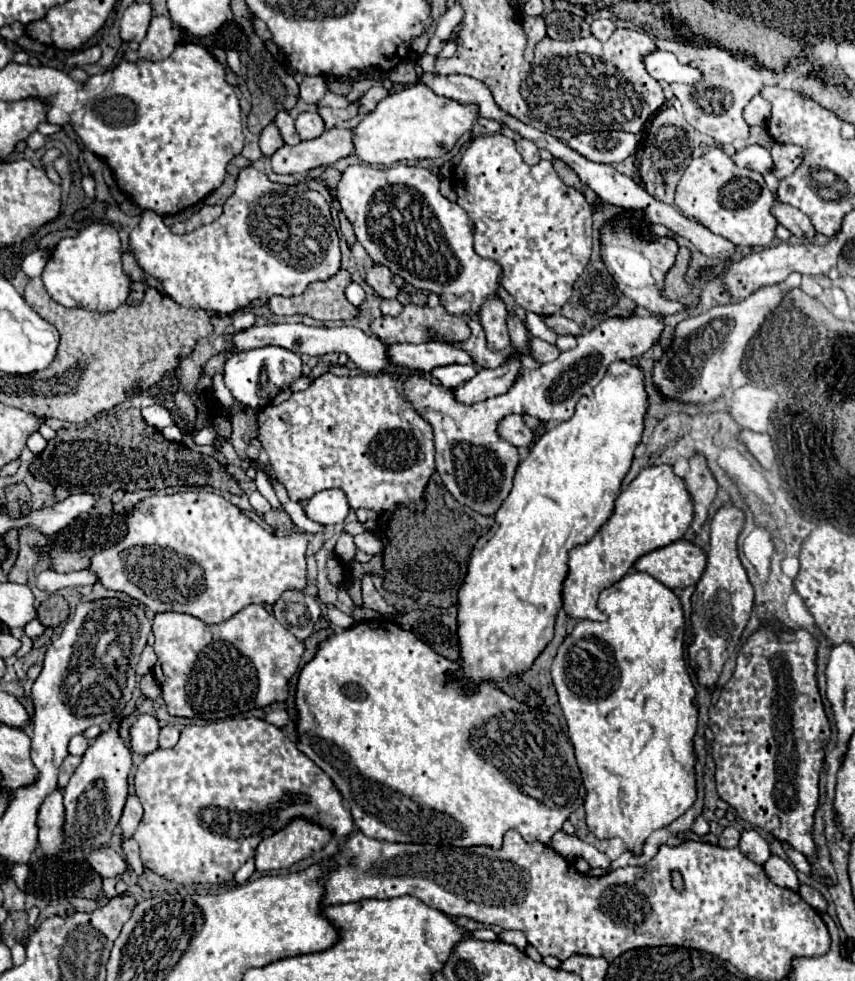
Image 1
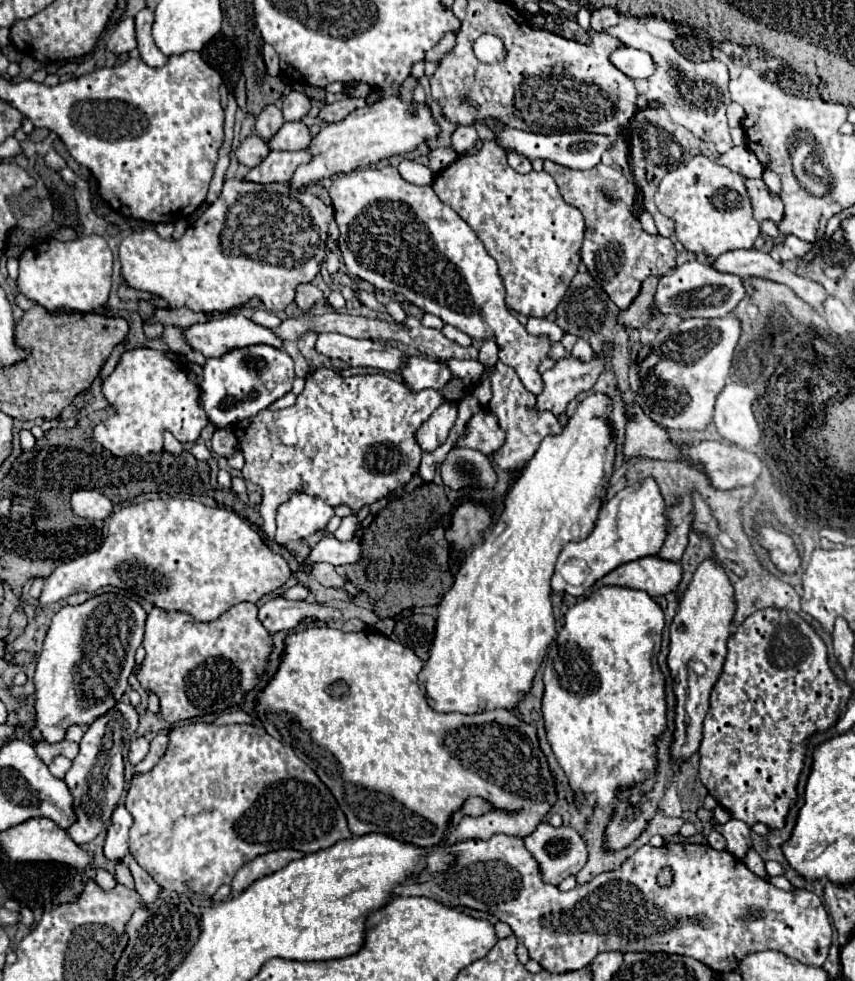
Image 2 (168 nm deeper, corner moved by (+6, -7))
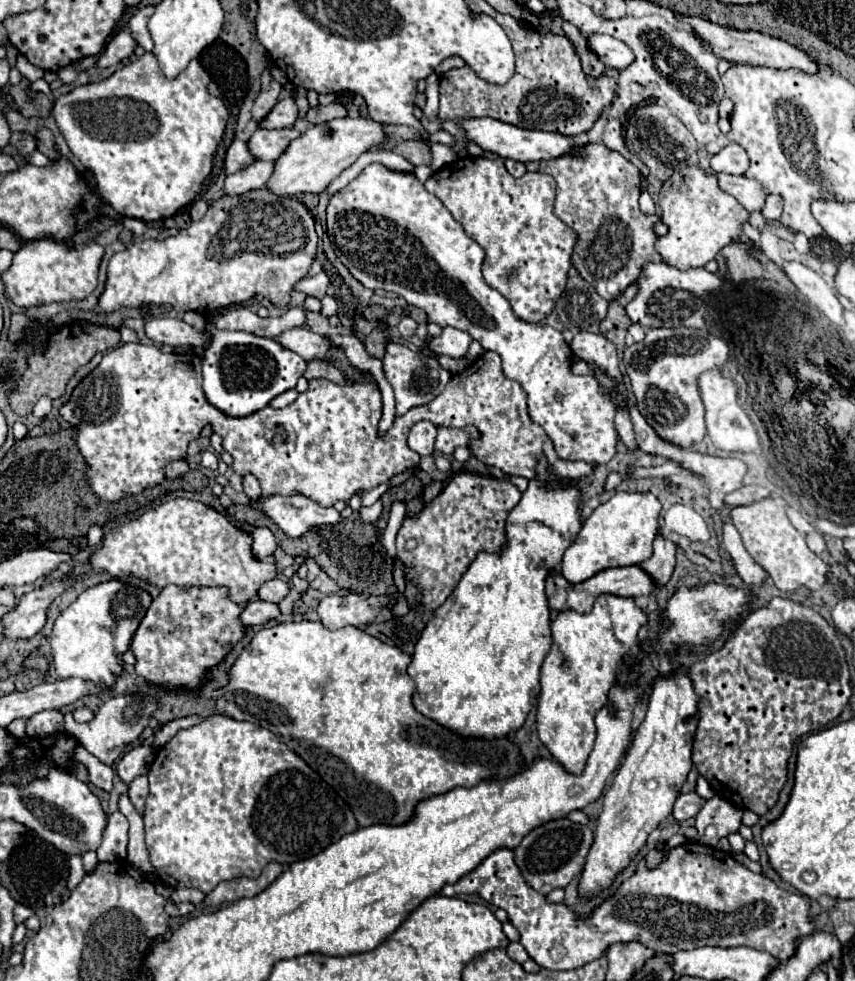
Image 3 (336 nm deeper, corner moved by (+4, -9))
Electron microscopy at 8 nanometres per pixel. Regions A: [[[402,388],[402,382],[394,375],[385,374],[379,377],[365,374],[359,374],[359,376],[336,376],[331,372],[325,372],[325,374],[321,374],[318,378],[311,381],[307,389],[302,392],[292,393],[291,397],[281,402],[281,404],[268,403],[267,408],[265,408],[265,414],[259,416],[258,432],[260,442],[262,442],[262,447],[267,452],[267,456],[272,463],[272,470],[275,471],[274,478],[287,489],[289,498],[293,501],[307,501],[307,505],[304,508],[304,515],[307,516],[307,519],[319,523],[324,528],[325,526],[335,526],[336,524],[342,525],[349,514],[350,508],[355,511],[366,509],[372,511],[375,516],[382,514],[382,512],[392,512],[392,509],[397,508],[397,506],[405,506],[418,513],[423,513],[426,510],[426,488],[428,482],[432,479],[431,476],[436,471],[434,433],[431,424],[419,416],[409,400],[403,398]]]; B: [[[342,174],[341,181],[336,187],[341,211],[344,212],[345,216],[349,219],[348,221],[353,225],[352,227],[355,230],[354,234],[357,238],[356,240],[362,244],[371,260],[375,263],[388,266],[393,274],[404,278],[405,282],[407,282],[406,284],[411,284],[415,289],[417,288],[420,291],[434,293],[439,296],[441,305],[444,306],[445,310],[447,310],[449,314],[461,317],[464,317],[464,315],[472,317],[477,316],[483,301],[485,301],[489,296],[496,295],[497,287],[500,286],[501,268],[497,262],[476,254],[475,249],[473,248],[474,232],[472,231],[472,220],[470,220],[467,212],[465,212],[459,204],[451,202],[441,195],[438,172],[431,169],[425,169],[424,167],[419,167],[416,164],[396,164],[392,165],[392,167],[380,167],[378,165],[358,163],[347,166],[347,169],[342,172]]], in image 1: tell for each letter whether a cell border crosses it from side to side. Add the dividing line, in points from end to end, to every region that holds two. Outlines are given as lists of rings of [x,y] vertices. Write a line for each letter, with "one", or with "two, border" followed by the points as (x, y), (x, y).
A: two, border (307, 501), (317, 491), (338, 488), (346, 496), (350, 507)
B: one

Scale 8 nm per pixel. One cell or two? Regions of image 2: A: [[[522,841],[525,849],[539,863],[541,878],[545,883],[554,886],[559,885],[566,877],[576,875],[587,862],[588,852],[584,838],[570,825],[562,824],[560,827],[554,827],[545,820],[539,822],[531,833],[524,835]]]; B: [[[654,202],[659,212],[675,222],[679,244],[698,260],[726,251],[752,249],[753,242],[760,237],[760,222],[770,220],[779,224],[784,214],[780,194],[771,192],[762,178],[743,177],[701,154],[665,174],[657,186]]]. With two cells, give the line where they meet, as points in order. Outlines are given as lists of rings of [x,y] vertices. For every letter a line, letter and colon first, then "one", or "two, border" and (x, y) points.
A: one
B: two, border (745, 177), (743, 182), (752, 208), (752, 216), (759, 222)

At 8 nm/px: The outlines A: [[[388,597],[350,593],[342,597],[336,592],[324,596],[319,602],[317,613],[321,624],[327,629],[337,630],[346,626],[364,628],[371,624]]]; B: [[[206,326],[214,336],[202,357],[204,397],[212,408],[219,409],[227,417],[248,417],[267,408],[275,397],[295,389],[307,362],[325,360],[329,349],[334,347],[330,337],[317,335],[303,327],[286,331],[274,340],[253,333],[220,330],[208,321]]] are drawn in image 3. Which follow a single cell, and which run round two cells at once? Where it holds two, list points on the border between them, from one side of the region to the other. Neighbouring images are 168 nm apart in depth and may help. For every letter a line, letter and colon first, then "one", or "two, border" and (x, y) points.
A: one
B: two, border (276, 340), (286, 348), (296, 352), (306, 362)

